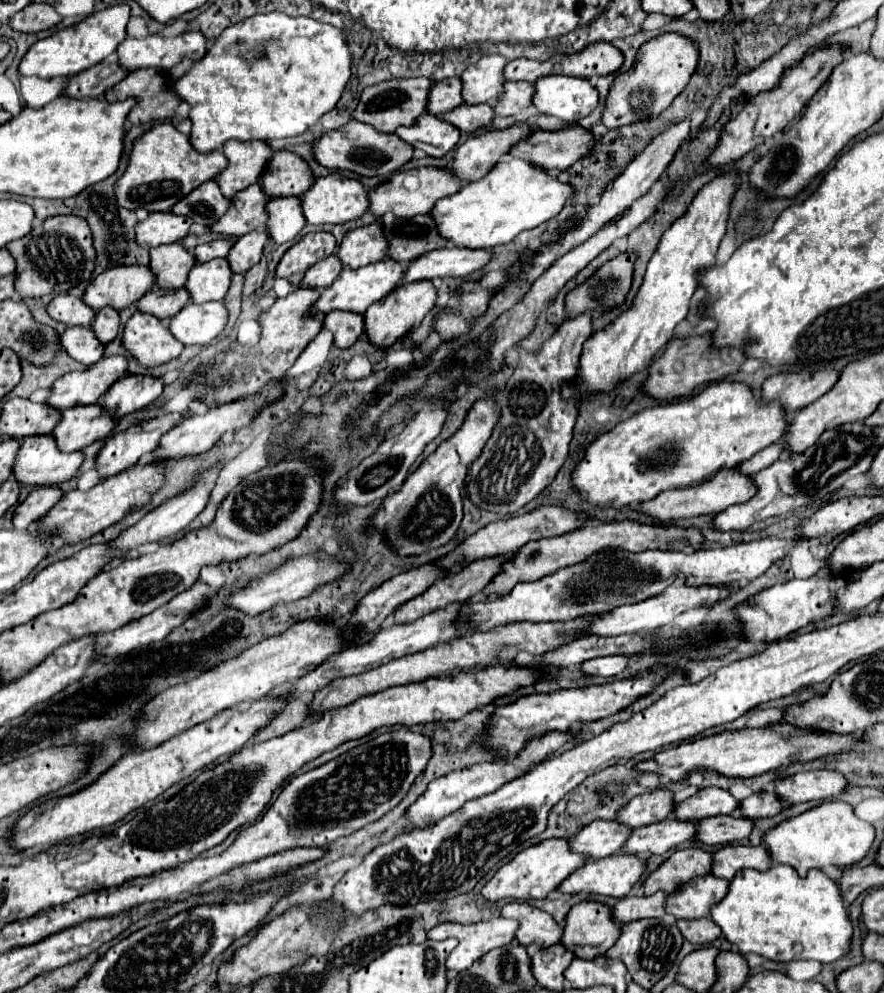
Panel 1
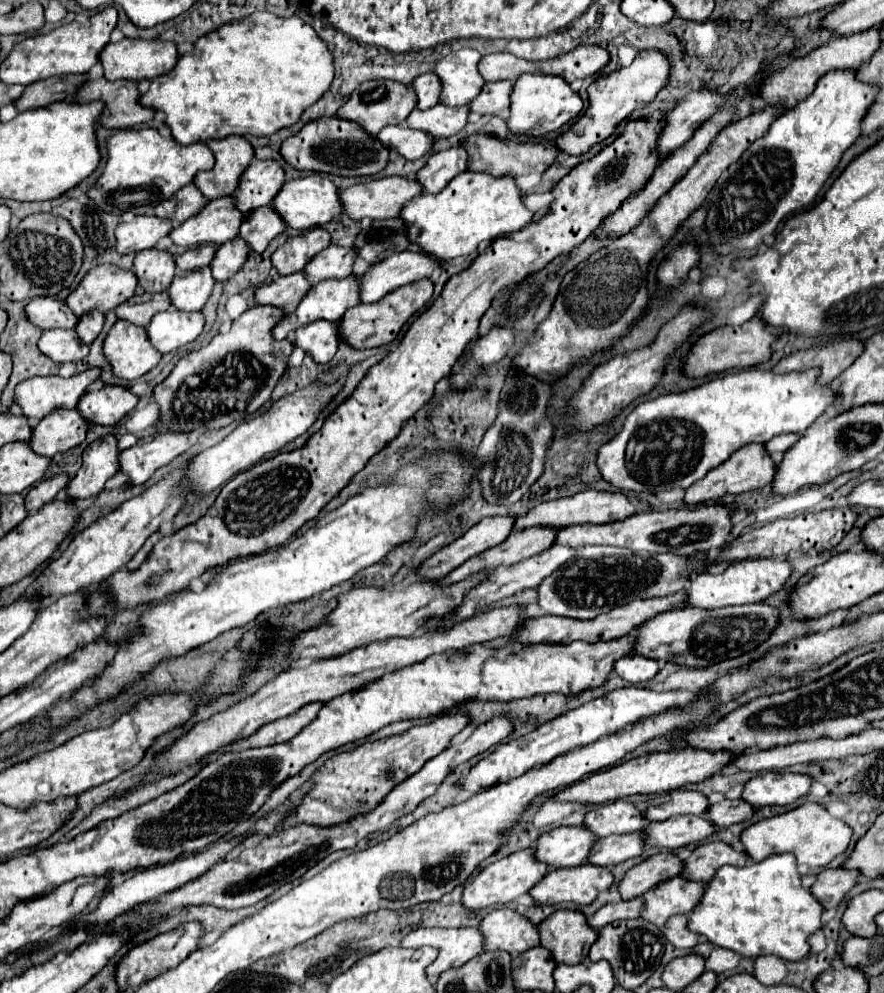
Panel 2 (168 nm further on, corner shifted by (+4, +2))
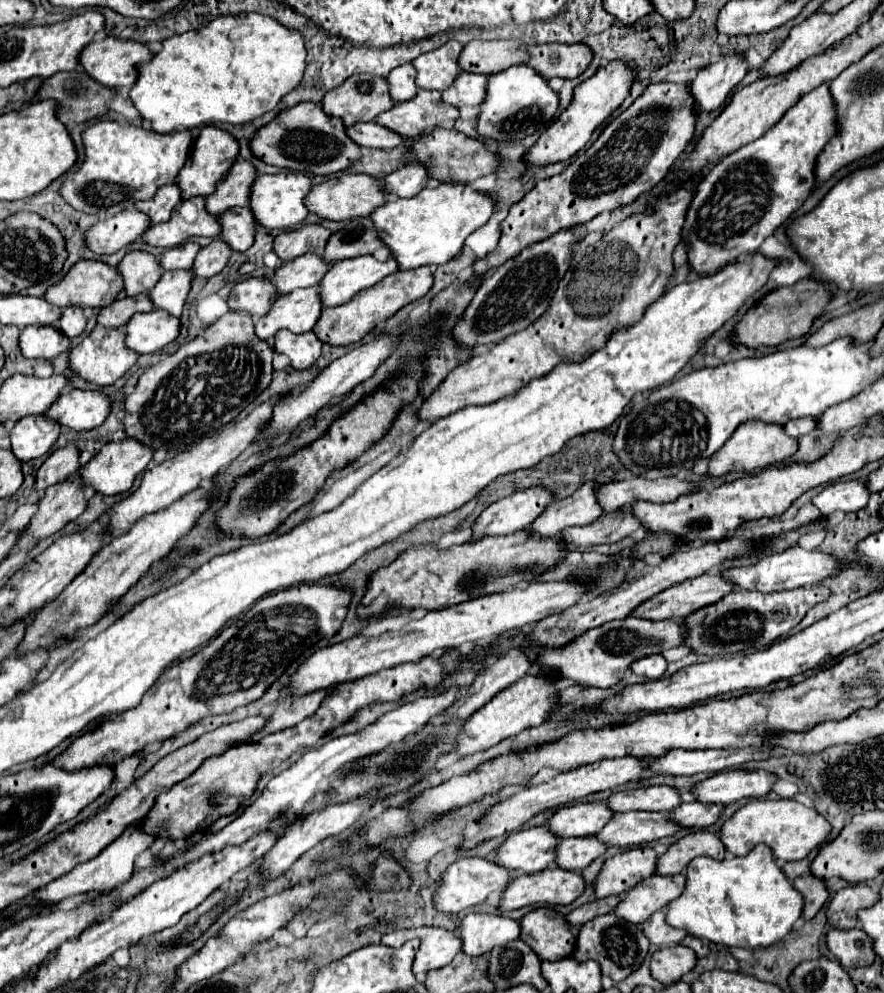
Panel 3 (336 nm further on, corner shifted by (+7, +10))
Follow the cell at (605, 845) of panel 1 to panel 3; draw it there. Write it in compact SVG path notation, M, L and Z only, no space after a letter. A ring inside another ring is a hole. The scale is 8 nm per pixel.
M531 827L511 833L491 855L491 861L519 875L539 873L555 863L555 845L559 839L551 837L543 827Z

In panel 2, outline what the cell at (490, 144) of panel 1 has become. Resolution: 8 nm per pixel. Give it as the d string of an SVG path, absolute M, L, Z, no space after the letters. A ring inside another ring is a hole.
M462 145L450 147L446 151L434 153L428 163L418 171L418 181L424 185L428 193L438 193L444 189L458 173L466 171L468 153Z

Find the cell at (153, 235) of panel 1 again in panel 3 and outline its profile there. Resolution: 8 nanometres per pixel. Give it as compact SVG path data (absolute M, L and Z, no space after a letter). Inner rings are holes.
M127 209L117 213L111 219L97 221L91 229L85 231L85 245L97 255L115 253L121 247L127 247L131 241L139 239L149 229L147 217L137 209Z

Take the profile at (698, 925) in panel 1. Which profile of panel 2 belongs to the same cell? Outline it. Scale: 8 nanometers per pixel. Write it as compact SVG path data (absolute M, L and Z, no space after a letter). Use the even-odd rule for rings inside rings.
M686 915L670 917L668 923L664 925L664 935L678 949L692 949L700 939L698 933L688 929L688 917Z

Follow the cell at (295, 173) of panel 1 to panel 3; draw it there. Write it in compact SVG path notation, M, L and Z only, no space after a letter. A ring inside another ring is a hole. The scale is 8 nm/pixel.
M235 161L227 175L215 185L215 193L205 199L207 211L217 217L231 207L245 207L247 193L251 193L251 181L255 179L255 175L255 167L249 161Z

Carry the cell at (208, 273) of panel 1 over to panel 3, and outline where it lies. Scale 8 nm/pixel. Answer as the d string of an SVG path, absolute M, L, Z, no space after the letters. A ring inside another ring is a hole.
M181 269L175 273L163 273L157 285L149 291L149 299L157 309L163 309L175 317L181 315L185 297L191 289L191 269Z

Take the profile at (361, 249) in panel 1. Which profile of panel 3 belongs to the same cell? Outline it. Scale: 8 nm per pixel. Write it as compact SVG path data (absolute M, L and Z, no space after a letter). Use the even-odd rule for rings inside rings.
M305 253L303 257L283 263L267 279L273 283L277 295L287 295L295 289L317 285L319 277L323 277L323 273L327 273L327 267L329 265L317 253Z

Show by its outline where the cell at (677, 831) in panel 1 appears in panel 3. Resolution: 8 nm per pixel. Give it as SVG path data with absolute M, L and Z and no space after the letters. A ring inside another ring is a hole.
M573 837L563 839L555 847L555 865L567 871L581 871L593 859L603 855L607 845L603 845L597 837Z

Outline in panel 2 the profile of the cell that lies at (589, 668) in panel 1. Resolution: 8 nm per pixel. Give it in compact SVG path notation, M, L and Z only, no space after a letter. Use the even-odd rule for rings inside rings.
M626 655L614 663L614 673L630 683L650 681L658 673L658 669L660 669L658 661L640 655Z

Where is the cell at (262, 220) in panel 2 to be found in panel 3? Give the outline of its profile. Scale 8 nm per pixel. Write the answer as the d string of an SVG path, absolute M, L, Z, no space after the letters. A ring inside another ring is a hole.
M233 207L219 215L221 233L219 239L225 241L231 251L245 251L253 245L255 237L255 219L247 207Z

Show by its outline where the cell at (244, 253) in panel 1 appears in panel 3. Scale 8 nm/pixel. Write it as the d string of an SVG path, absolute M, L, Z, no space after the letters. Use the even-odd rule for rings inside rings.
M213 239L213 243L209 243L207 247L203 247L193 263L193 275L195 277L213 277L217 273L221 273L221 269L227 265L231 257L231 249L227 249L227 245L223 245L223 241Z

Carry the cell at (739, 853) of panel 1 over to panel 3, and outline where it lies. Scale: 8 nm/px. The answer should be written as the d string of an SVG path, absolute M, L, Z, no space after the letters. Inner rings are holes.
M695 831L681 837L677 843L669 845L669 849L657 859L657 875L675 875L681 873L691 859L705 855L711 859L723 859L725 849L721 839L709 831Z

